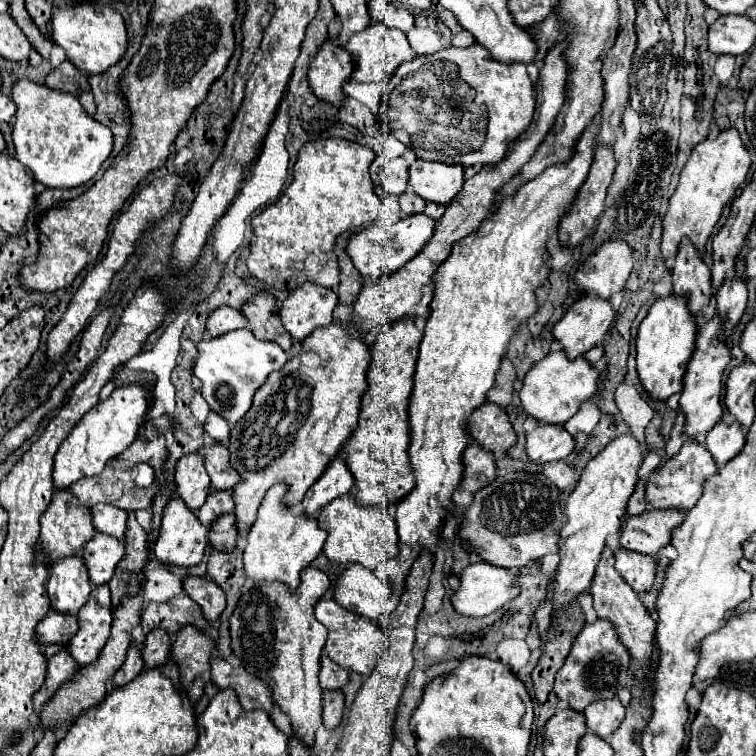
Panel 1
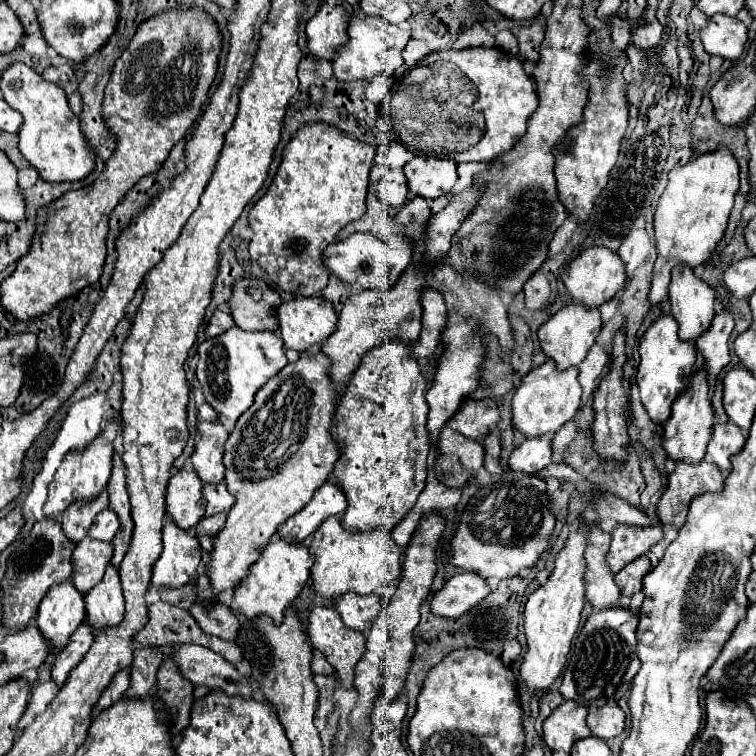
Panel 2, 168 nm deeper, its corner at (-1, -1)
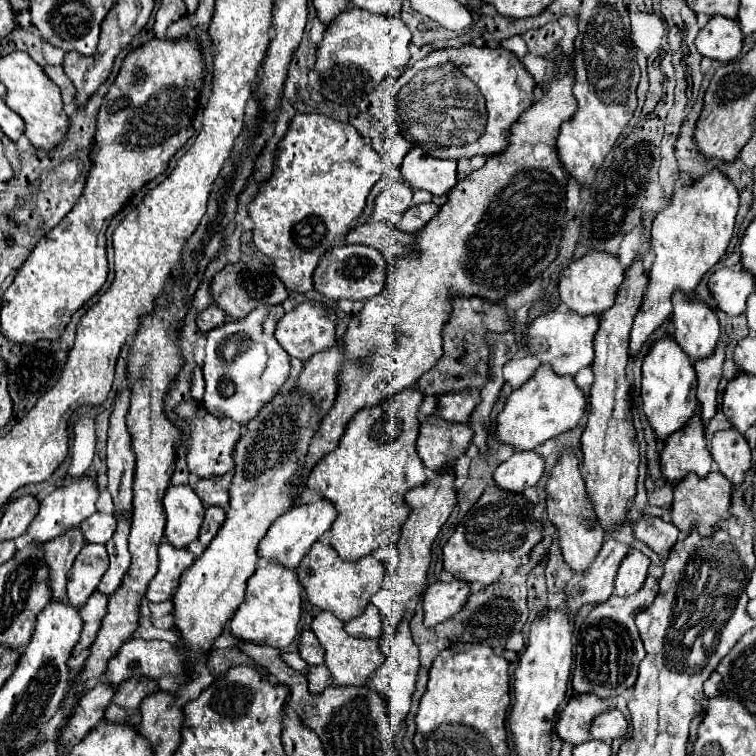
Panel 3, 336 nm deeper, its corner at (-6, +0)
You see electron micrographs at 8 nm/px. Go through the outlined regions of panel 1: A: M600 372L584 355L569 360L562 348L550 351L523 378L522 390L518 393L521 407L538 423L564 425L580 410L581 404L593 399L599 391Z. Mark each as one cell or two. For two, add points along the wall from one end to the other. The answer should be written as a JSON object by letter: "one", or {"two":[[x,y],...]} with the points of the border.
{"A":"one"}

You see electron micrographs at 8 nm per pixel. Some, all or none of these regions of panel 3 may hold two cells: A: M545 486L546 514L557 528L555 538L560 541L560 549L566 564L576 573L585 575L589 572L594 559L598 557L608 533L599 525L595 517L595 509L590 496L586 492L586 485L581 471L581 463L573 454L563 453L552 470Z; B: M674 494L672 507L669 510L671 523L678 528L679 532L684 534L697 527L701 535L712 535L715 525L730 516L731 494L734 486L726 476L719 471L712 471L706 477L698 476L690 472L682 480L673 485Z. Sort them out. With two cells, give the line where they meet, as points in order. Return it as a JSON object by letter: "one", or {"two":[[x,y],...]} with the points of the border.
{"A":"one","B":"one"}

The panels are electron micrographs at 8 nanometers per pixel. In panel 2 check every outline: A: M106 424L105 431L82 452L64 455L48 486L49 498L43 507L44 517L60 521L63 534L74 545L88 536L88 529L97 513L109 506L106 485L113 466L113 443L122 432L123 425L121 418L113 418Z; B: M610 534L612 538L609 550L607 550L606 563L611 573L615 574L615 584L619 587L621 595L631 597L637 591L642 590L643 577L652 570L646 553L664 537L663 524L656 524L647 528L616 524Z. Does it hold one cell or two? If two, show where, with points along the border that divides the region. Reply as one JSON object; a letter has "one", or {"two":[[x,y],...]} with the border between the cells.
{"A":{"two":[[105,490],[93,500],[75,500],[60,515],[59,520]]},"B":{"two":[[645,554],[636,556],[615,574]]}}

